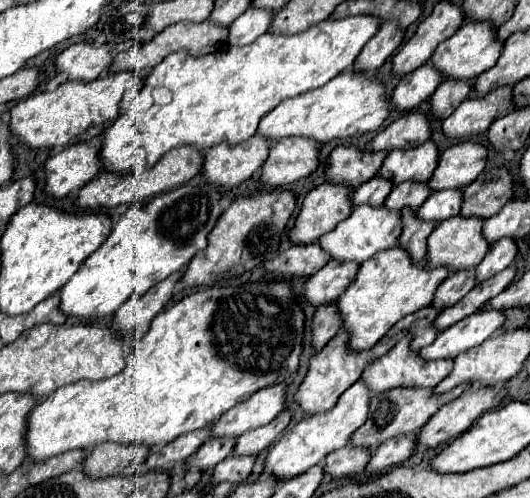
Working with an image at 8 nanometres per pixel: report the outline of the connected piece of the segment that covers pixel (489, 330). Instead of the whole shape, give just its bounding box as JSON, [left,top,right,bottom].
[420,306,504,360]

